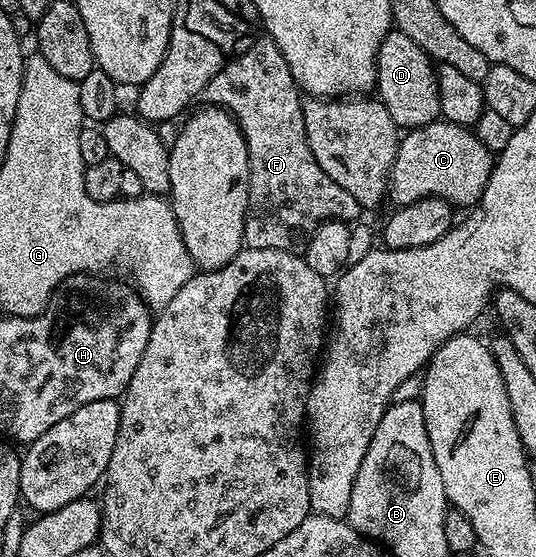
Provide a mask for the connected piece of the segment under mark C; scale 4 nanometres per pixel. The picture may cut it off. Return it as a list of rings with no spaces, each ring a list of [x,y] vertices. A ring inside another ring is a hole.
[[[438,121],[406,130],[400,136],[397,156],[389,174],[388,198],[394,199],[397,207],[406,207],[418,203],[421,199],[434,198],[446,199],[458,208],[472,209],[481,202],[481,194],[485,192],[485,187],[493,173],[494,162],[494,152],[489,151],[487,145],[483,145],[483,141],[479,141],[479,137],[470,128]]]

